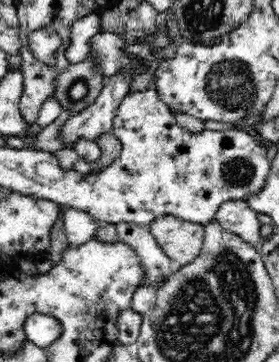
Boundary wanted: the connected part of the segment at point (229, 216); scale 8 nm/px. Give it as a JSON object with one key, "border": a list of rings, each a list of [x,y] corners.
{"border":[[[228,200],[219,206],[214,217],[229,229],[229,232],[257,246],[263,239],[260,236],[261,224],[257,214],[245,200]]]}

